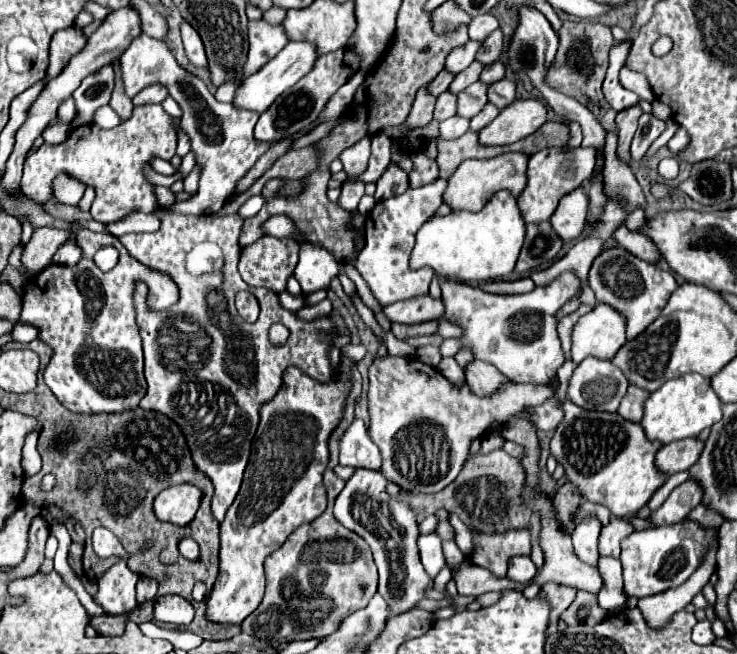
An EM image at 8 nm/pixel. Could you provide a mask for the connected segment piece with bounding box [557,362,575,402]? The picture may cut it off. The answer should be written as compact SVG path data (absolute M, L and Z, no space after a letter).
M564 362L563 365L557 370L557 376L560 381L559 390L557 391L557 398L564 402L566 399L567 380L569 380L569 374L573 372L575 364L573 362Z

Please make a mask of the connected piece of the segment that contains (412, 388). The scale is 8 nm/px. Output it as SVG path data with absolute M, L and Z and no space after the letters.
M385 356L375 360L369 368L367 404L369 436L383 456L381 474L413 494L439 492L457 478L471 442L483 436L491 422L503 424L523 406L539 406L547 396L551 390L545 386L507 384L495 396L479 398L469 392L467 384L455 390L437 368L417 358Z

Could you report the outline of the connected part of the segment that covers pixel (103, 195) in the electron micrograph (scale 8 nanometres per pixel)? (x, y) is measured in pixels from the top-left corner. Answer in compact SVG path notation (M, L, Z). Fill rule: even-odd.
M159 104L137 106L127 122L111 130L103 130L95 124L85 124L75 128L63 144L43 144L37 152L27 156L21 188L29 198L45 204L53 196L53 178L59 172L69 172L87 186L95 188L97 196L91 206L93 216L125 216L129 208L139 208L141 212L155 212L157 200L153 196L153 186L145 180L141 166L149 162L151 156L171 160L175 156L175 148L177 134L171 126L171 116Z

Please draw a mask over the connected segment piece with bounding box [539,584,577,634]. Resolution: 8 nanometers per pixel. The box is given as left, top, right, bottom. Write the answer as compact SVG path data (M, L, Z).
M545 584L539 592L543 598L547 598L551 602L551 620L549 620L549 628L547 634L553 634L557 630L557 620L559 616L571 606L571 602L577 596L577 588L560 584Z

